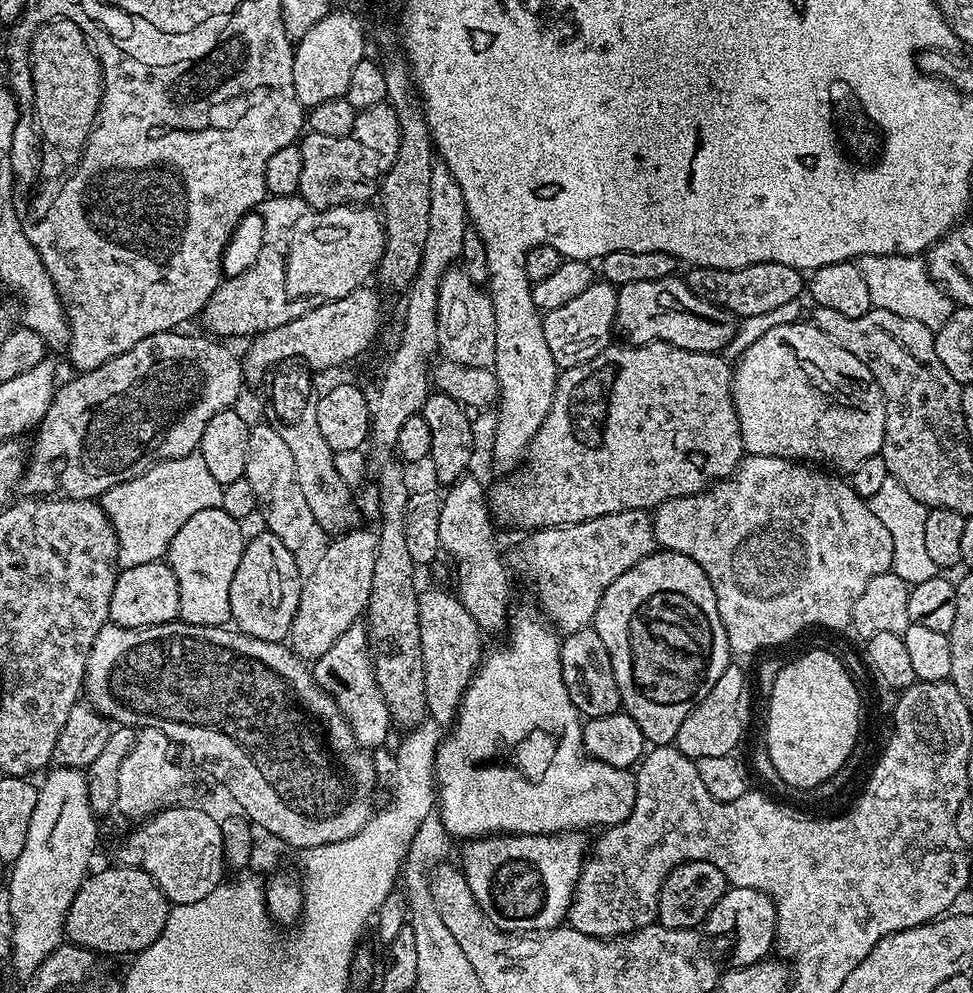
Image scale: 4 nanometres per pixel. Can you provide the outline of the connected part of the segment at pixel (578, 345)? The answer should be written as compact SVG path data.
M600 278L590 286L586 286L586 290L582 290L582 294L578 294L578 298L566 302L566 306L558 306L558 310L543 313L546 346L550 346L550 354L554 358L557 369L563 370L578 366L582 362L602 354L602 350L613 343L612 332L614 333L616 328L616 311L618 310L617 291L617 285L609 284L607 280Z

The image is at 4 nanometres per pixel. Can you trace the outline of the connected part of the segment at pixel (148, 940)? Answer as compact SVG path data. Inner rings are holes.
M115 867L104 868L101 872L93 871L85 876L66 914L65 937L79 948L86 948L93 954L105 952L108 956L124 956L127 952L129 954L141 952L156 941L158 934L162 934L162 926L166 926L170 901L158 886L158 882L154 882L154 878L150 878L150 874L146 874L146 870L141 868Z

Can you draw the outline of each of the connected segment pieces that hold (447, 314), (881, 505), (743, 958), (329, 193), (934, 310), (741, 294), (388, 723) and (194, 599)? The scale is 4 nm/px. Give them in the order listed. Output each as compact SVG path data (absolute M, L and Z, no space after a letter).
M463 270L445 272L436 299L436 342L443 359L462 362L462 366L492 368L496 363L496 323L492 297L475 284Z
M889 476L882 487L869 497L871 512L886 530L894 543L894 558L892 559L892 571L910 586L918 582L926 582L927 579L939 575L940 569L931 561L926 549L926 518L929 509L927 505L918 502L912 494L896 478Z
M732 886L722 894L722 898L718 898L718 902L714 902L714 910L710 910L702 928L712 936L725 936L732 943L731 967L745 968L757 964L773 951L776 942L776 907L772 899L757 888Z
M309 131L307 135L299 141L302 178L298 193L307 204L315 208L337 208L343 204L360 206L371 201L368 199L372 195L377 195L377 177L372 177L373 169L365 157L362 146L354 137L329 138L327 134L318 134L314 131Z
M861 256L858 263L870 289L872 307L914 318L914 322L922 322L922 326L933 330L941 328L952 316L954 301L932 281L927 263L920 256Z
M774 262L730 270L692 266L687 271L686 279L690 290L694 290L698 298L706 298L706 302L714 302L714 306L725 308L737 318L766 314L766 310L778 310L778 306L786 306L786 302L800 300L806 292L806 276L801 269Z
M357 622L345 630L311 665L312 676L322 690L326 690L336 700L336 705L354 730L354 738L363 748L376 750L379 744L388 740L388 731L393 731L392 715L380 693L380 687L372 665L372 651L368 649L368 630L363 623Z
M218 507L198 510L174 534L166 563L174 570L174 578L178 578L179 619L184 623L218 628L231 621L230 582L234 582L234 570L242 562L246 543L246 535L240 528L243 528L241 521L230 518L226 510Z

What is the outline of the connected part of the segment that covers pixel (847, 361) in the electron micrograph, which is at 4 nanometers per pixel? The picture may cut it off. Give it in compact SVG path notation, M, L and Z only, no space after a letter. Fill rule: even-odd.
M810 322L774 326L774 330L766 330L766 334L762 334L762 338L758 338L758 342L754 342L754 346L750 346L750 350L741 354L732 374L732 401L738 414L738 426L742 430L742 442L747 455L781 456L797 462L811 462L813 465L823 466L836 474L851 474L862 466L862 462L866 462L866 458L880 455L880 447L886 434L886 406L884 405L884 395L874 374L870 374L868 367L858 358L854 358L854 354L850 354L850 350L846 350L842 346L838 346L838 342L826 338L826 334L822 334L822 330L818 330Z

